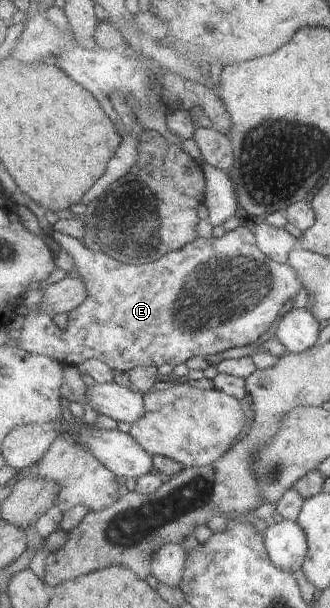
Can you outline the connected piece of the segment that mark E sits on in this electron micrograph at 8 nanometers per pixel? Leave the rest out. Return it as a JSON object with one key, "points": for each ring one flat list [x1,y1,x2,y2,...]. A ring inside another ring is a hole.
{"points":[[242,226,237,227,235,230,226,232,221,237,200,237,195,239,192,243,189,243,184,249,180,249,180,251,171,251,170,253,164,254,160,259,143,263,142,265,126,263,124,259,116,260,116,257,112,255,112,251,108,251,108,247,100,249,100,251,95,251,93,247,85,241,72,238,56,230,52,230,51,232,51,237,73,258,75,265,74,273,79,275,80,279,83,279,84,283,86,283,88,297,86,297,86,301,84,301,78,309,68,314,66,329,60,329,60,327,54,323,54,319,52,319,50,313,42,313,42,311,27,312,24,318,24,325,21,329,21,344,18,344,18,346,28,352,54,358,56,361,63,363,64,366,79,366,91,359,99,359,107,363,111,368,129,374,130,370,134,370,135,367,160,367,160,365,164,365,164,363,176,367,176,365,180,365,180,363,186,363,186,361,192,359,192,357,208,357,217,355,218,353,224,353,224,351,228,351,228,349,231,348,234,349,234,347,244,347,251,343,256,343,256,341,270,329,272,323,276,323,278,313,282,313,282,307,284,307,288,301,296,299,298,293,300,293,300,289,303,287,299,275,292,269,290,264,282,265,276,260,270,259,262,249,260,249,254,234,253,226,249,226,248,228]]}

